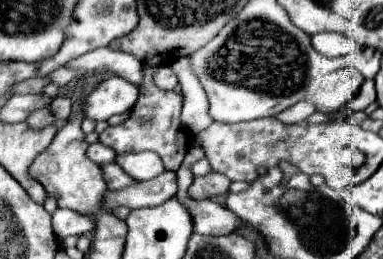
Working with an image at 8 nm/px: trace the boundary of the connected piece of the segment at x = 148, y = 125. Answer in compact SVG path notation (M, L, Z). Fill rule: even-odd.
M143 66L143 82L139 86L139 98L137 104L131 108L129 118L119 126L109 126L105 132L99 134L99 140L105 146L113 148L117 154L151 150L159 154L167 170L177 170L189 150L189 134L183 130L179 122L183 96L173 90L161 90L159 86L155 86L153 76L157 70L159 70L157 66Z

